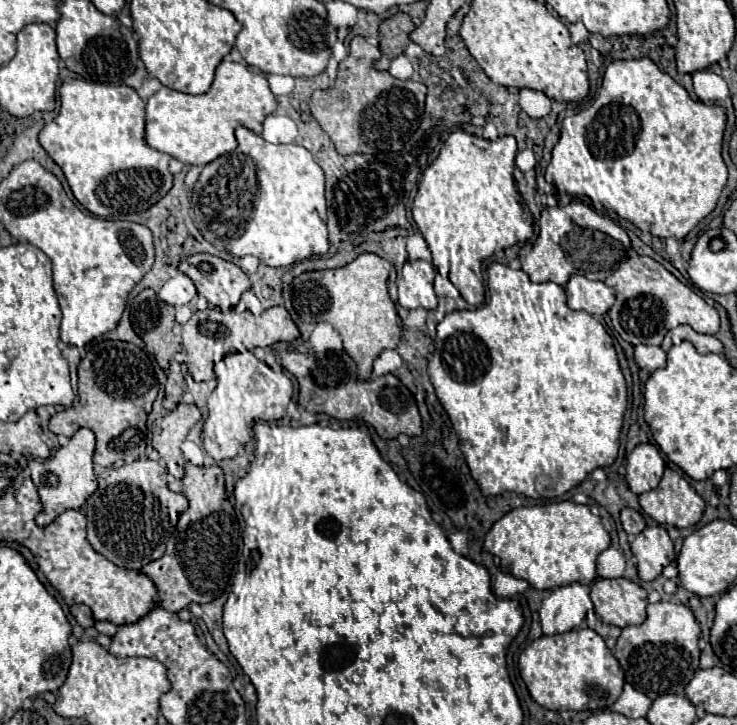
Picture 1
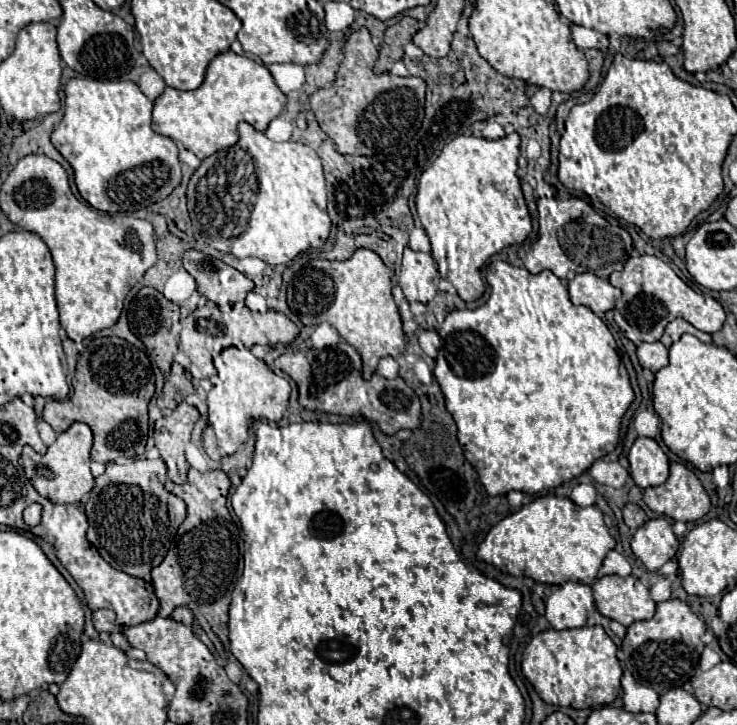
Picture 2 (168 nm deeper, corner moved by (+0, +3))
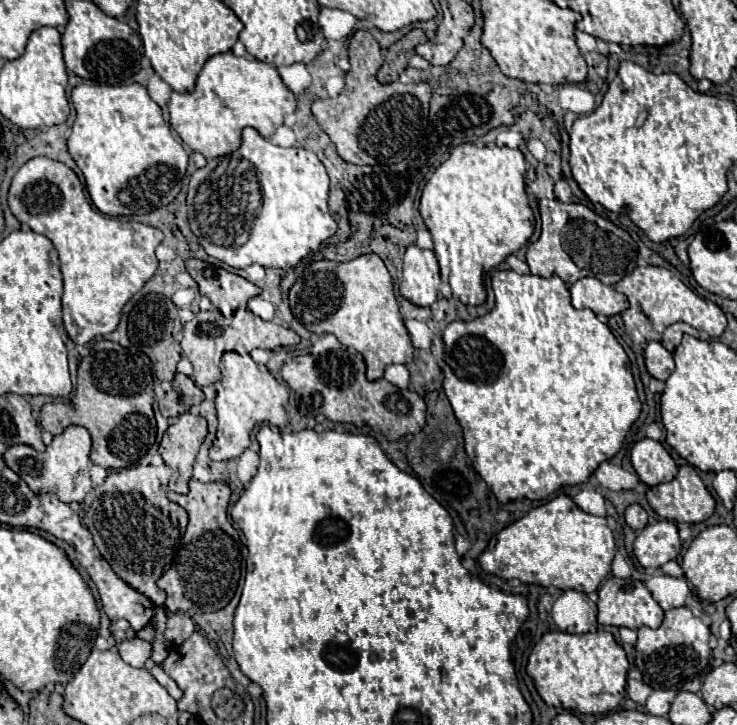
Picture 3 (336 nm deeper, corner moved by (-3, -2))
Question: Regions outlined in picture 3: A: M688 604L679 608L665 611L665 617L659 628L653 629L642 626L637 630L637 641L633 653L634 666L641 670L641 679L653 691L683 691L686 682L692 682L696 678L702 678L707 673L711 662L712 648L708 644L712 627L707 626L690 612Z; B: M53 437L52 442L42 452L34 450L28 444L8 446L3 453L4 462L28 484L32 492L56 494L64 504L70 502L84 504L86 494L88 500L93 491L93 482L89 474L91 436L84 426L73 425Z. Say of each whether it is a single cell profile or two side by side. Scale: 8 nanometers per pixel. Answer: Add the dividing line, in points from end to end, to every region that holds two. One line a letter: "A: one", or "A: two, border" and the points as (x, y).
A: one
B: one

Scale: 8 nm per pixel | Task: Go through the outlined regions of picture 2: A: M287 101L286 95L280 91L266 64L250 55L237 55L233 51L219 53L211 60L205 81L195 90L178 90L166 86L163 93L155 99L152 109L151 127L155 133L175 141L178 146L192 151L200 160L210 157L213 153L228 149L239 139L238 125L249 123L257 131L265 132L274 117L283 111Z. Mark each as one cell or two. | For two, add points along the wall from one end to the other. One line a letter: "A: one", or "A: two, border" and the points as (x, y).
A: one

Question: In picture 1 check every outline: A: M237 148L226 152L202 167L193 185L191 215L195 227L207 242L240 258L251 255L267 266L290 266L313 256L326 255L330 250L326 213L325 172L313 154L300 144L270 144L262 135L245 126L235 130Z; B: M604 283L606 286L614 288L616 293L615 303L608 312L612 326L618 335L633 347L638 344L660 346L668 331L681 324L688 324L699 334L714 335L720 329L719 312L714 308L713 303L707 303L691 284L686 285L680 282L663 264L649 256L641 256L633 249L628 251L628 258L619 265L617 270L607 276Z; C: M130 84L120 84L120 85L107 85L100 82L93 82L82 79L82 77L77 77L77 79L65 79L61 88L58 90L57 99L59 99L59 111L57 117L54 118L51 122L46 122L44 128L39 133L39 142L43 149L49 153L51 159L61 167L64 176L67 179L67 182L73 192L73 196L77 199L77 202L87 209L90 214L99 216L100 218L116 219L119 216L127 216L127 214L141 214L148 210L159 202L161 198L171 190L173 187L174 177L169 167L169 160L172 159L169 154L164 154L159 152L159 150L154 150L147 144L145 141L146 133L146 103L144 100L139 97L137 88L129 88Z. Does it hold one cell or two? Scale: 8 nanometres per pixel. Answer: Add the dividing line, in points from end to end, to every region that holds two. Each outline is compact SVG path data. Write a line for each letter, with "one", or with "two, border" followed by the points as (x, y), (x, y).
A: one
B: one
C: one

